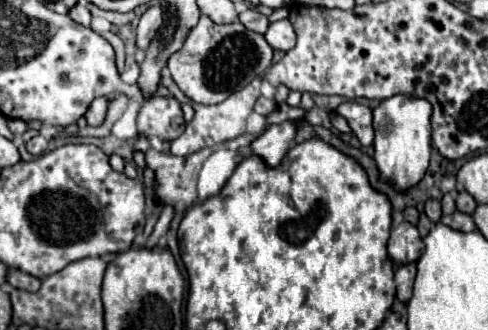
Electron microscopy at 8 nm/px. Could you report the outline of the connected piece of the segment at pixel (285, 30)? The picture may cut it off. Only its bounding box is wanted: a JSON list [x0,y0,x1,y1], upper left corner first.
[266,18,296,50]

